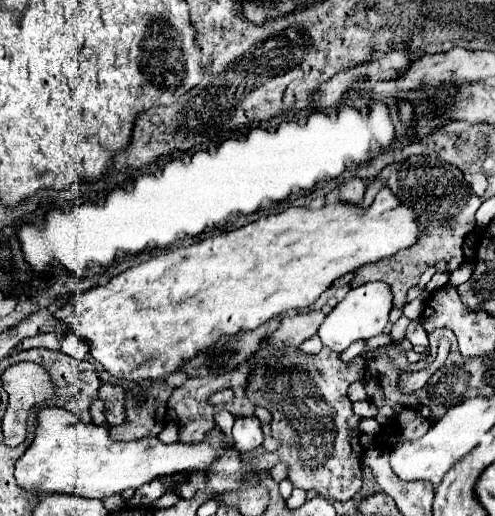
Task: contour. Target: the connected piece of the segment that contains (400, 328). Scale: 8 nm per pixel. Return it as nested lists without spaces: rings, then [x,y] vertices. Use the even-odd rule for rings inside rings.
[[[400,318],[396,324],[392,324],[392,332],[390,332],[390,338],[394,340],[394,342],[398,342],[398,340],[402,340],[404,338],[404,334],[406,334],[406,326],[410,324],[410,320],[408,318]]]

